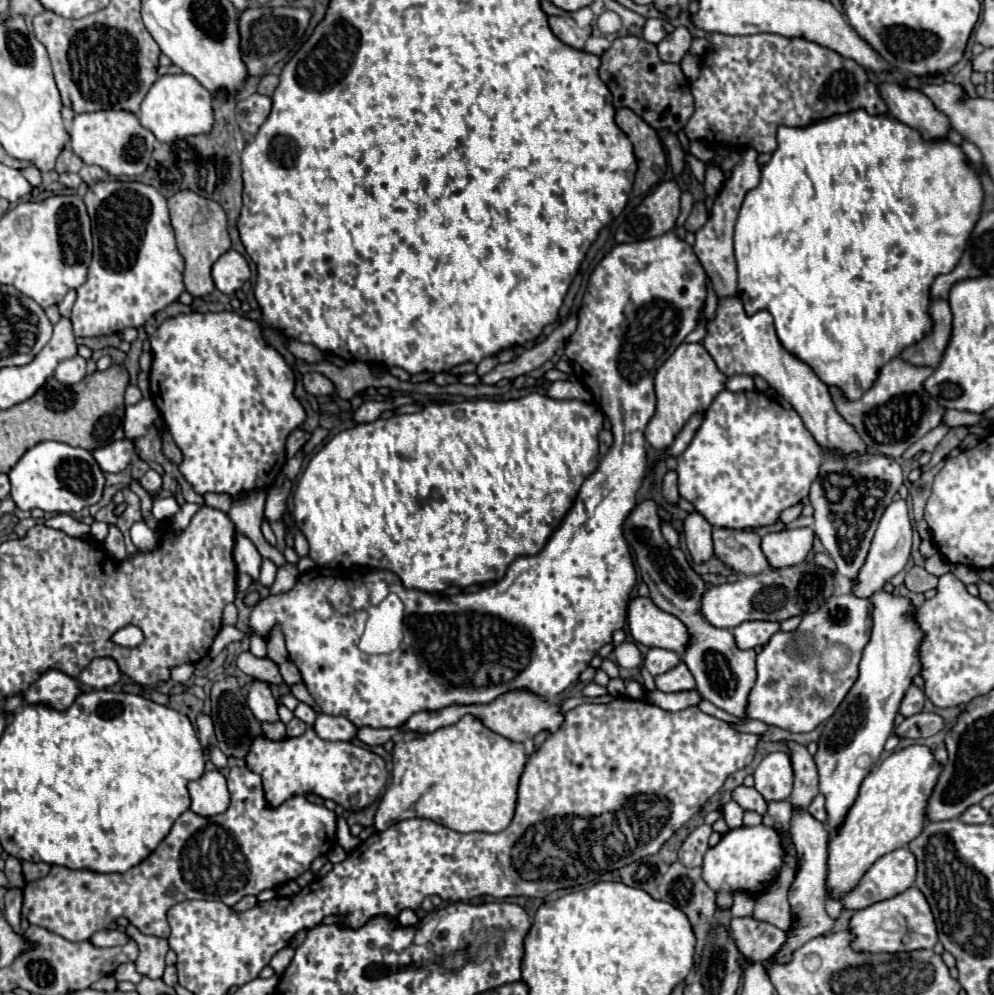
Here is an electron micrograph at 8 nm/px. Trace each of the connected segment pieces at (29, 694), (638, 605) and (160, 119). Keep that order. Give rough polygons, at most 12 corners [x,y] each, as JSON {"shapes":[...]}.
{"shapes":[[[53,669],[25,693],[27,703],[67,709],[83,693],[77,679]],[[651,597],[629,601],[631,637],[683,653],[687,627]],[[163,75],[139,121],[171,143],[213,127],[213,95],[195,77]]]}

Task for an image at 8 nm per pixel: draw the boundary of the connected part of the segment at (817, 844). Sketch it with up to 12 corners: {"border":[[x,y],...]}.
{"border":[[793,807],[799,873],[789,889],[793,923],[773,955],[789,963],[829,933],[825,911],[829,831]]}

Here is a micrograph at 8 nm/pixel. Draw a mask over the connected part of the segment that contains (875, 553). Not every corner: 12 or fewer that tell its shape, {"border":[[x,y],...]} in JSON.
{"border":[[893,501],[853,593],[867,599],[911,553],[909,507]]}

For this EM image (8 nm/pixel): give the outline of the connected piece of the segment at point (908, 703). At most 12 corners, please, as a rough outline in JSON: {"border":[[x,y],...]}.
{"border":[[911,685],[901,701],[901,715],[921,713],[925,693]]}

